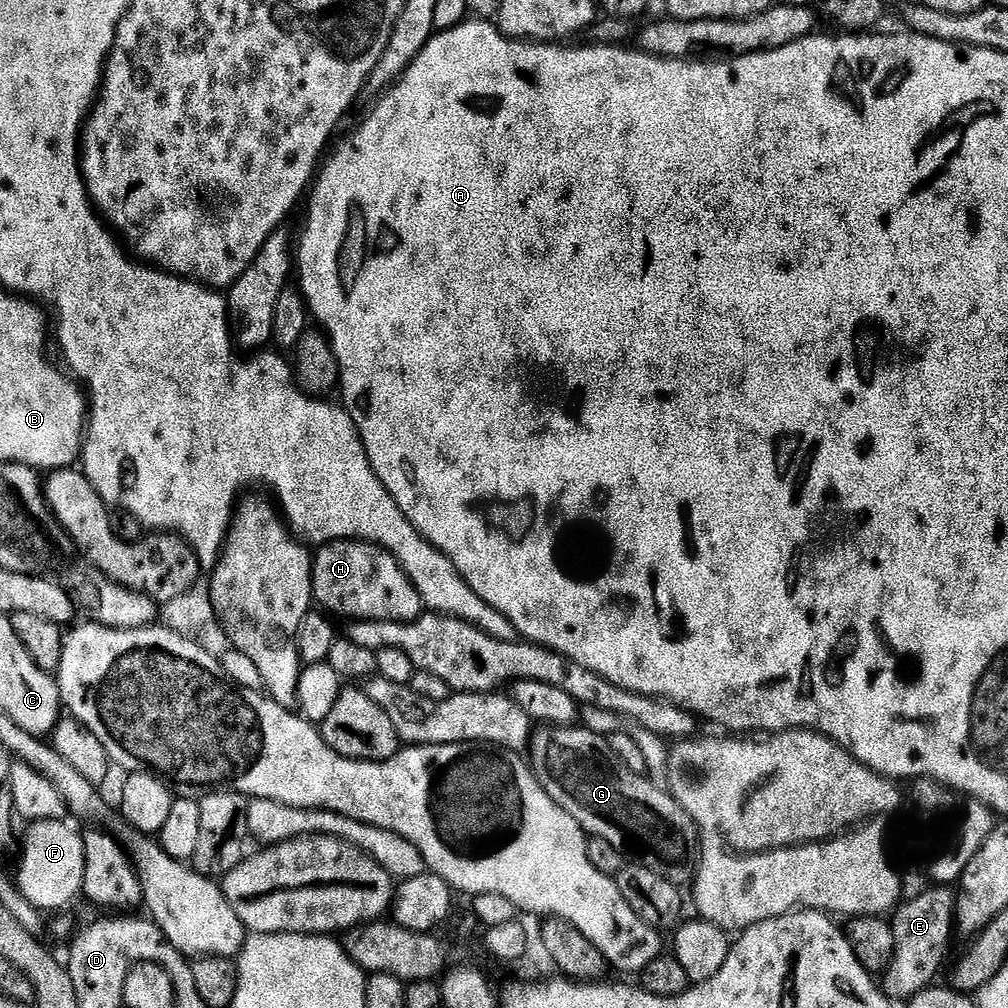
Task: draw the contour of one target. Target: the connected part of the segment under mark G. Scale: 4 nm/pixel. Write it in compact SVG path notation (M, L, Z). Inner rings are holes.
M540 726L533 731L530 741L530 767L536 773L536 781L544 787L546 794L554 798L566 814L570 814L580 823L588 836L606 838L625 857L644 864L650 870L662 874L677 886L683 885L684 872L680 869L683 860L699 861L700 830L695 822L682 810L682 806L673 798L671 791L659 788L648 781L647 775L639 776L624 765L610 750L607 739L588 728L554 728Z

